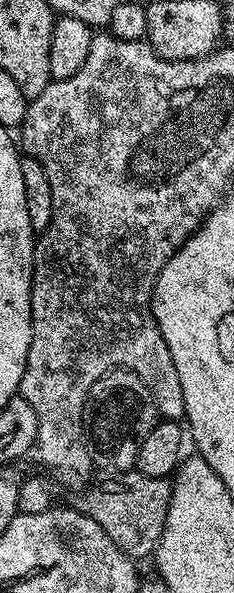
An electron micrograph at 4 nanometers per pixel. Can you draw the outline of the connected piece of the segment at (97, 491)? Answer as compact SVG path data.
M134 469L122 473L111 473L100 483L92 482L83 495L81 510L88 515L133 561L140 561L154 556L155 547L161 541L161 533L165 529L165 517L169 511L169 497L171 496L171 479L154 479L145 477Z

